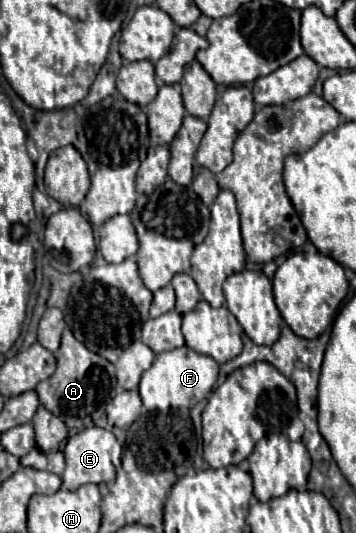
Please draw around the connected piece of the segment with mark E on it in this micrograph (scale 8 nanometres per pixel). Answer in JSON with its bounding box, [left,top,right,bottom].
[62,427,116,491]

